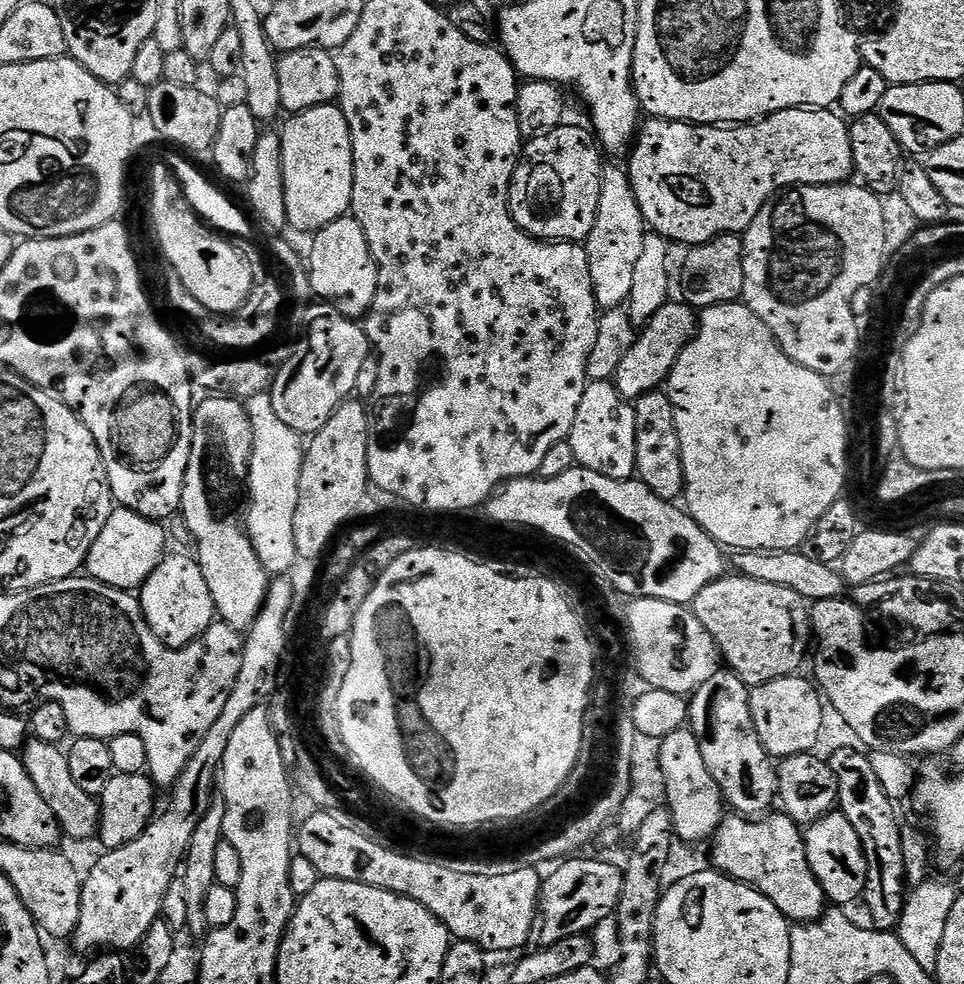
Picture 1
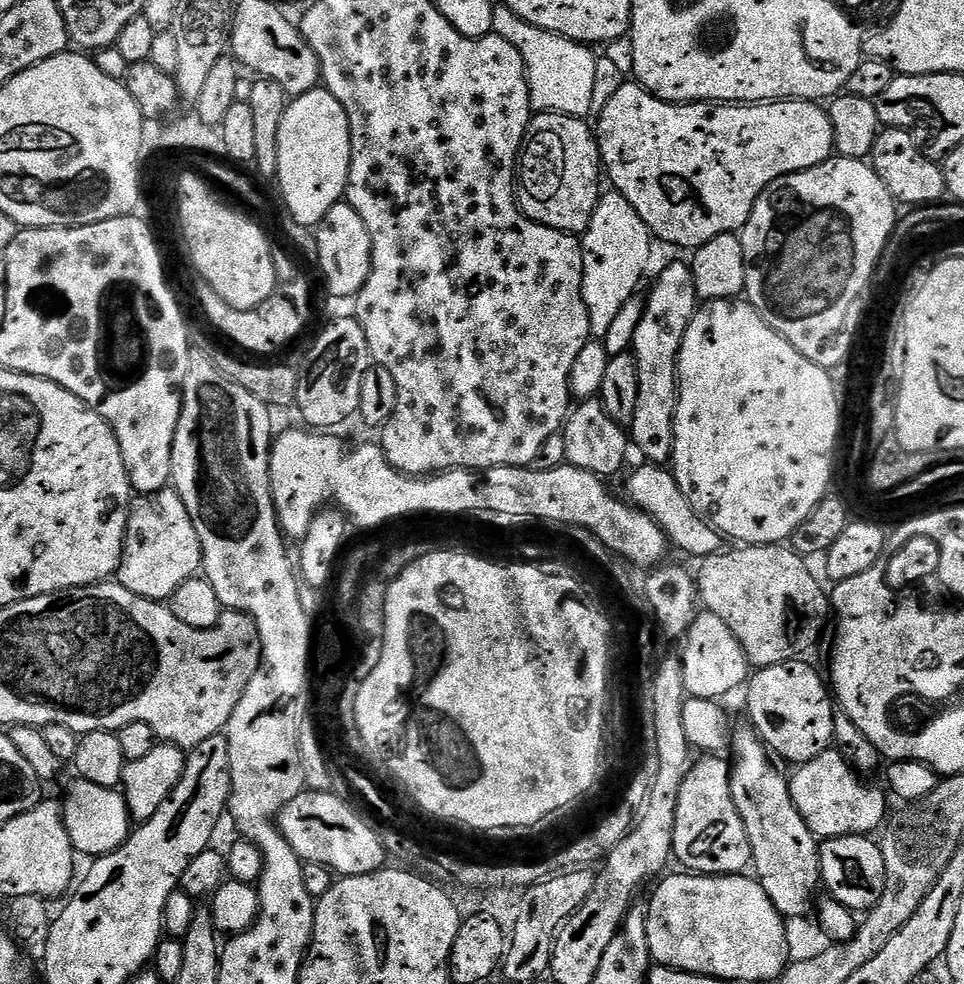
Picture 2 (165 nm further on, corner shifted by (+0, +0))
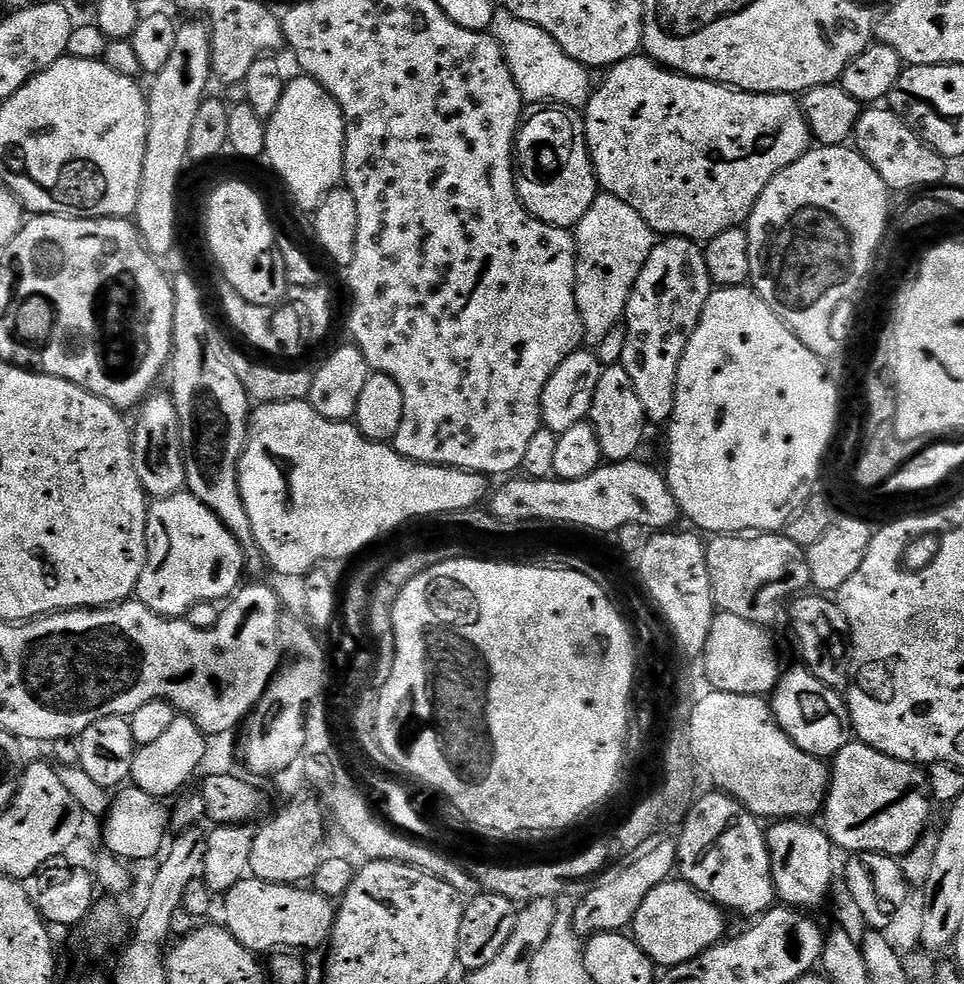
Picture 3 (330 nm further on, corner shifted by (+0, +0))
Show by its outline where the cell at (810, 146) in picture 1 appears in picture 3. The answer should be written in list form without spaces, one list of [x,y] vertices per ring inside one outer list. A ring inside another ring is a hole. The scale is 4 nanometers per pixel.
[[[637,54],[627,62],[612,65],[604,80],[604,88],[597,87],[588,97],[586,105],[586,135],[588,152],[592,155],[592,164],[596,168],[597,185],[614,198],[622,198],[626,206],[634,206],[638,214],[651,226],[653,232],[664,238],[683,236],[685,240],[707,242],[713,240],[722,230],[739,228],[747,221],[754,210],[756,200],[770,186],[773,176],[777,176],[786,166],[802,158],[813,147],[812,132],[804,123],[804,114],[798,110],[798,100],[792,94],[741,94],[737,89],[717,86],[713,80],[693,80],[681,72],[662,70],[655,62],[644,64],[645,57]]]

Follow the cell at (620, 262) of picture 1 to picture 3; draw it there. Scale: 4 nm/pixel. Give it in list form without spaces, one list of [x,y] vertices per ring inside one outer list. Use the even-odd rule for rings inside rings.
[[[611,194],[597,195],[596,201],[582,214],[582,222],[578,222],[574,229],[576,237],[576,301],[578,314],[582,318],[584,327],[584,344],[589,349],[599,349],[602,338],[610,334],[610,330],[621,327],[624,311],[632,293],[634,282],[638,274],[646,266],[646,258],[650,258],[652,247],[657,244],[657,233],[638,214],[634,206],[626,206],[622,198],[614,198]]]

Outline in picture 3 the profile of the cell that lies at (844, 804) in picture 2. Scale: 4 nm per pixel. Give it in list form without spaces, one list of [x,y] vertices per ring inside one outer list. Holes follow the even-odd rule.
[[[850,742],[830,764],[822,827],[833,845],[845,848],[845,853],[877,852],[903,858],[929,827],[932,808],[928,777],[917,765],[890,758],[868,744]]]

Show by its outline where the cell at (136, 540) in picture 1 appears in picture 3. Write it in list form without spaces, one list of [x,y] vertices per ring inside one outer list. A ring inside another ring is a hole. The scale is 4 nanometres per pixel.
[[[191,492],[162,496],[149,503],[146,538],[148,561],[136,587],[136,596],[154,614],[184,618],[196,604],[227,601],[241,587],[245,549]]]

